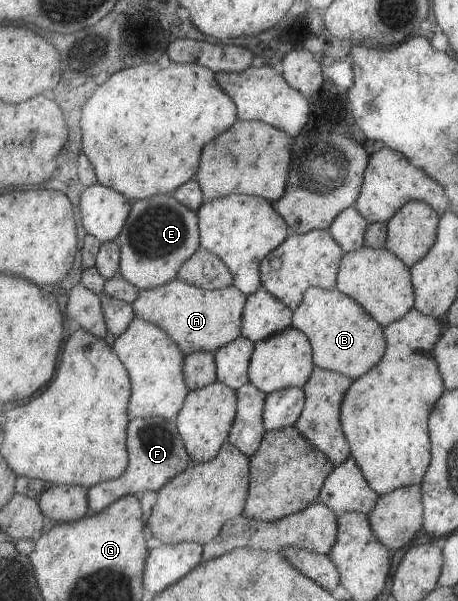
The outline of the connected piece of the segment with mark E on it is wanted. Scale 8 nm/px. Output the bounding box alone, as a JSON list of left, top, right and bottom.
[117,194,201,291]

